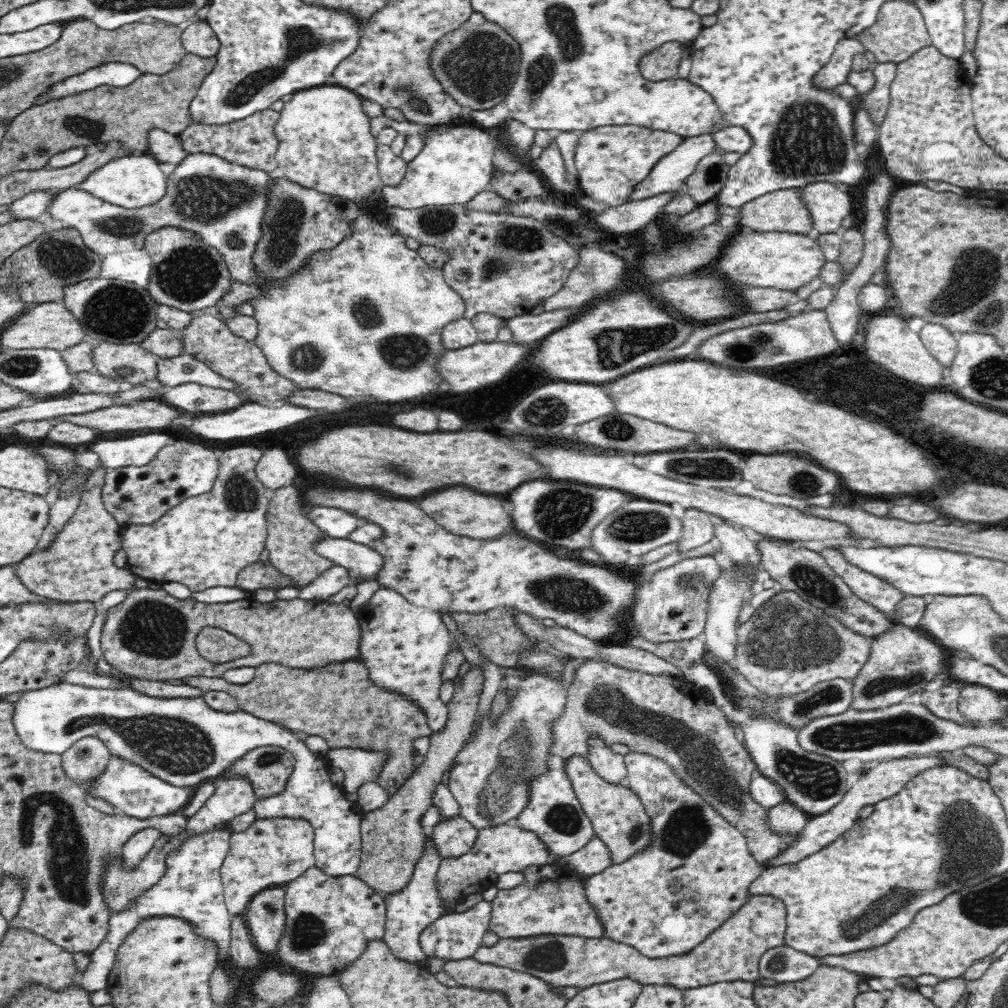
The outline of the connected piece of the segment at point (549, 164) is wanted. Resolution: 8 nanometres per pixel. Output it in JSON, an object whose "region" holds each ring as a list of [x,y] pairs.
{"region":[[[555,143],[551,148],[545,150],[540,158],[533,160],[533,166],[535,170],[540,170],[542,176],[548,180],[548,184],[558,193],[574,194],[574,191],[580,187],[576,180],[567,178],[563,156]]]}

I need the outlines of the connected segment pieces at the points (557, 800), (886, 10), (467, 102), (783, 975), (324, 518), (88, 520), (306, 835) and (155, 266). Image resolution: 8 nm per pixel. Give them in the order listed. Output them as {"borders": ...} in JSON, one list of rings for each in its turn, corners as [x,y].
{"borders":[[[[550,769],[544,776],[533,777],[533,780],[529,781],[529,791],[531,793],[529,803],[512,822],[524,830],[535,832],[550,852],[565,857],[578,852],[595,838],[595,828],[584,812],[574,789],[569,786],[564,770]]],[[[890,1],[883,4],[880,8],[878,22],[874,28],[862,32],[858,36],[864,47],[868,49],[874,56],[877,62],[904,62],[908,60],[916,52],[920,52],[922,48],[932,46],[932,40],[925,26],[923,14],[916,5],[908,1]]],[[[478,12],[472,13],[460,30],[444,36],[431,54],[434,77],[465,111],[488,110],[505,99],[518,77],[520,63],[520,46],[512,36]]],[[[788,945],[769,948],[760,957],[762,979],[777,983],[797,983],[809,978],[819,968],[819,959]]],[[[314,506],[308,508],[308,515],[331,538],[348,539],[352,532],[362,528],[366,521],[364,517],[356,517],[356,512],[328,506]]],[[[98,467],[89,478],[82,496],[82,502],[76,510],[76,514],[70,518],[65,528],[57,535],[57,538],[50,542],[48,548],[42,551],[36,550],[36,554],[24,558],[24,561],[15,567],[16,575],[24,583],[24,587],[32,594],[40,595],[50,601],[62,602],[98,602],[104,594],[110,590],[131,590],[137,577],[127,569],[121,570],[114,563],[116,552],[123,549],[123,530],[118,521],[106,511],[103,499],[102,488],[104,488],[105,474],[107,467]]],[[[286,816],[256,818],[246,830],[240,831],[230,845],[229,853],[221,866],[225,903],[231,915],[243,914],[255,894],[272,887],[283,887],[286,883],[306,872],[308,868],[314,867],[316,864],[313,853],[314,837],[313,826],[308,820]]],[[[164,226],[145,238],[144,249],[152,261],[147,290],[158,304],[194,312],[217,304],[224,292],[231,288],[231,274],[221,252],[202,242],[195,232]]]]}

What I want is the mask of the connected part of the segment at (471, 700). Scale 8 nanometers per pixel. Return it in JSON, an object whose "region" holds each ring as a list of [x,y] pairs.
{"region":[[[480,665],[470,666],[460,682],[456,683],[452,700],[447,703],[447,722],[442,730],[429,737],[429,749],[420,768],[380,808],[364,812],[361,819],[362,854],[357,874],[368,886],[386,898],[403,891],[409,885],[417,862],[428,848],[429,836],[421,816],[433,806],[433,796],[442,776],[474,730],[485,676]]]}

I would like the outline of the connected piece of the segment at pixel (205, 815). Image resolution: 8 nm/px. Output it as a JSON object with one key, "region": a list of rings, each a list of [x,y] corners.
{"region":[[[232,775],[216,780],[216,792],[206,804],[187,821],[187,834],[212,830],[230,823],[238,814],[250,810],[256,802],[254,787],[247,776]]]}

